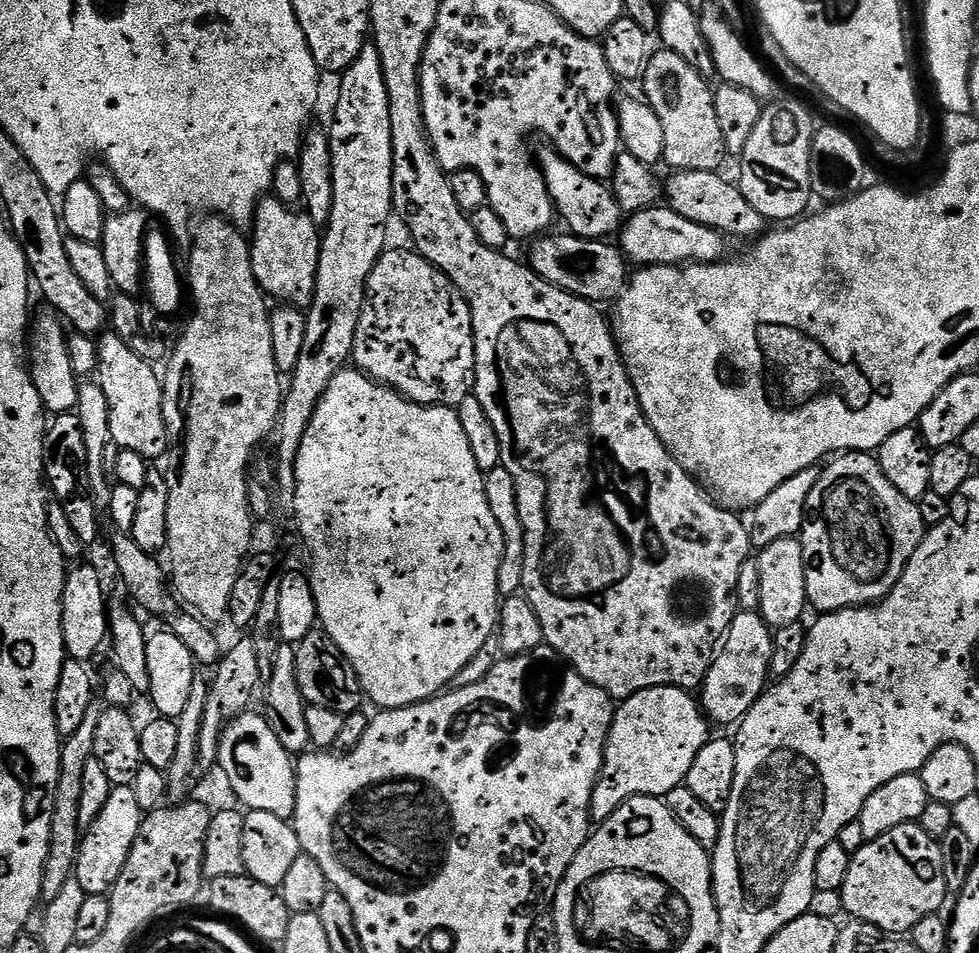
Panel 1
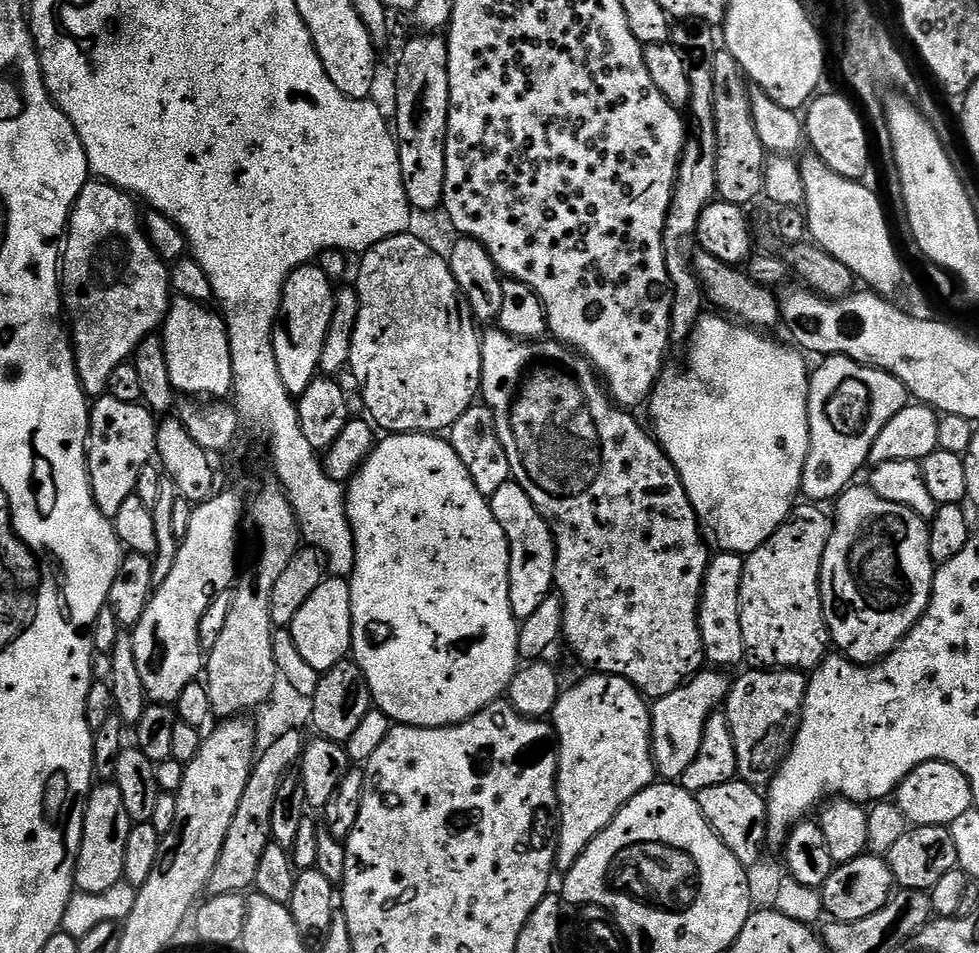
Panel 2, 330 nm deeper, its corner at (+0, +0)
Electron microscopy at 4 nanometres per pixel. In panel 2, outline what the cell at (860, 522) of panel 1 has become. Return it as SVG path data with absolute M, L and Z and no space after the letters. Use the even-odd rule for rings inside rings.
M849 486L835 501L830 542L822 558L820 597L824 620L833 645L856 664L878 664L904 640L904 636L922 618L932 597L934 565L930 558L929 521L901 504L878 498L867 486Z

